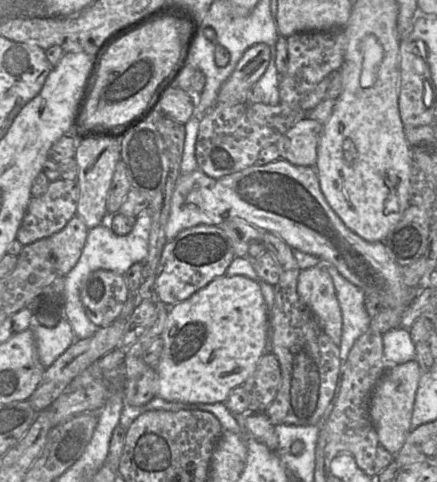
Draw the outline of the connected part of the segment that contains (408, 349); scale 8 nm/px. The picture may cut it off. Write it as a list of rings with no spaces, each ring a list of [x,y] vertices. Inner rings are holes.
[[[402,327],[391,329],[383,334],[382,340],[386,369],[415,359],[415,343],[408,329]]]

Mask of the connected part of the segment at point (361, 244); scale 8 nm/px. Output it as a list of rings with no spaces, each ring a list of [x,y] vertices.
[[[280,158],[263,166],[254,164],[217,179],[207,176],[199,169],[181,174],[172,193],[165,237],[169,241],[184,229],[200,224],[219,226],[228,219],[240,219],[261,231],[275,233],[292,249],[317,256],[323,263],[334,265],[344,278],[361,288],[365,295],[376,296],[382,309],[409,306],[409,287],[403,281],[403,267],[392,259],[382,241],[368,242],[343,223],[323,195],[314,167],[297,166]]]

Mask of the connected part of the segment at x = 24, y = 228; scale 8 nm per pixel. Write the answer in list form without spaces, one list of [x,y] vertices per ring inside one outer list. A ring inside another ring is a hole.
[[[76,180],[50,182],[44,194],[31,197],[16,238],[23,246],[48,239],[76,214],[77,200]]]

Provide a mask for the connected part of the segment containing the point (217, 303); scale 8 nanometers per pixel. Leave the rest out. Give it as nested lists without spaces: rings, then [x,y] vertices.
[[[224,274],[213,279],[188,299],[169,307],[165,328],[160,337],[163,349],[155,367],[159,377],[157,396],[170,402],[224,403],[230,392],[242,386],[255,371],[260,357],[266,351],[271,352],[272,331],[259,284],[241,275]]]

